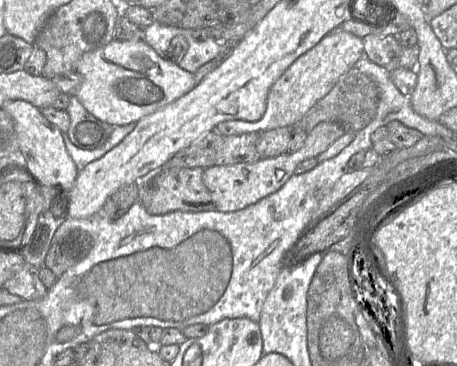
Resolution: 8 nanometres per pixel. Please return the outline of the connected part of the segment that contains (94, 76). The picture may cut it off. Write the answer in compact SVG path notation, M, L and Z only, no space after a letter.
M114 39L101 48L83 54L78 62L77 72L81 76L81 84L75 96L90 114L112 126L137 123L141 118L179 99L197 85L192 73L182 70L168 58L159 56L145 41Z

